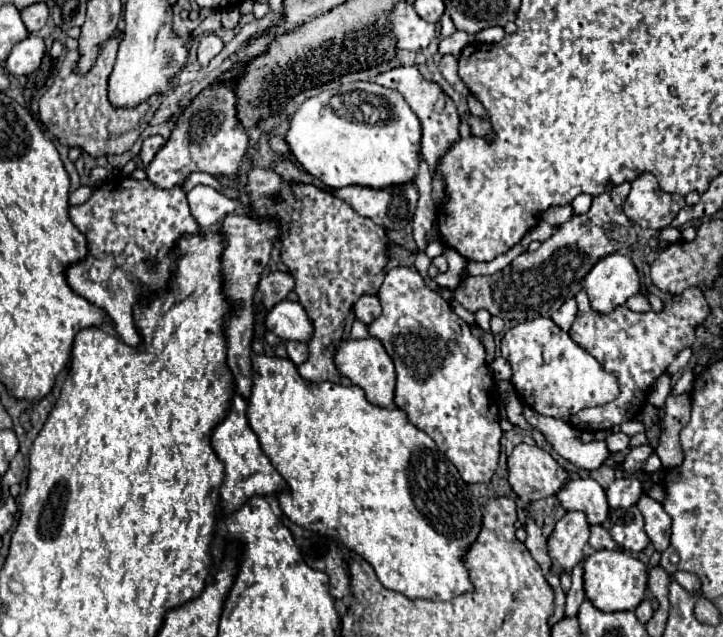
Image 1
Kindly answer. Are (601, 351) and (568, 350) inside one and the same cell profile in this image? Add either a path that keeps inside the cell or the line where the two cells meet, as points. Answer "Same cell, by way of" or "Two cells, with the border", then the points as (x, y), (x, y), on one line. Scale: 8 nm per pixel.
Two cells, with the border (568, 332), (569, 336), (581, 348), (584, 348), (593, 356), (607, 372), (612, 372), (617, 377), (620, 386), (619, 397), (608, 404), (595, 406)

